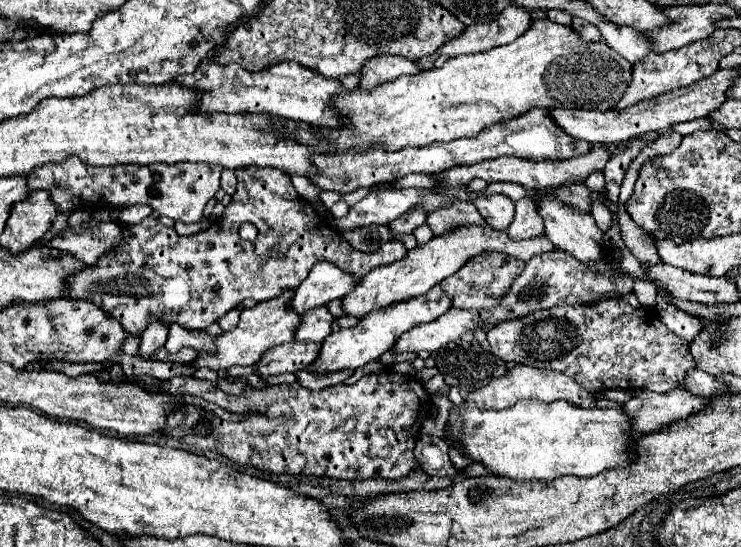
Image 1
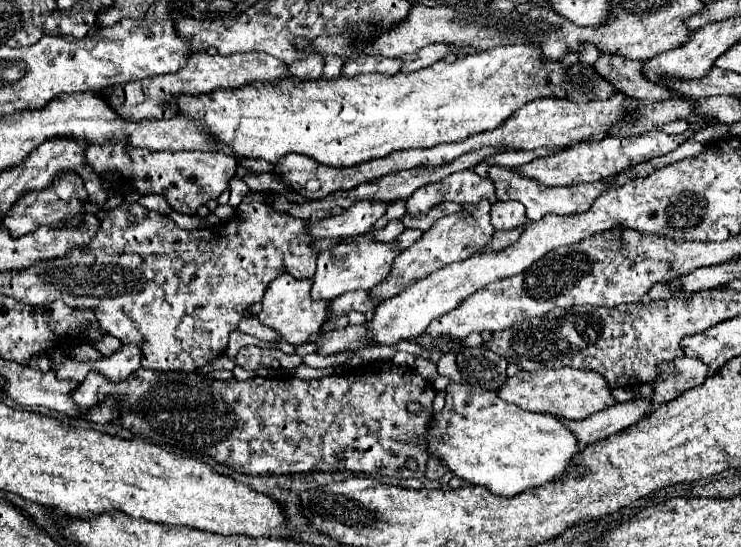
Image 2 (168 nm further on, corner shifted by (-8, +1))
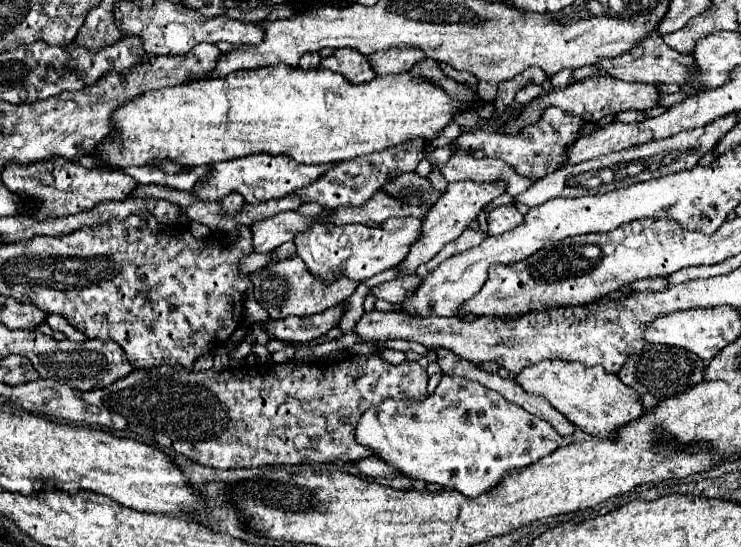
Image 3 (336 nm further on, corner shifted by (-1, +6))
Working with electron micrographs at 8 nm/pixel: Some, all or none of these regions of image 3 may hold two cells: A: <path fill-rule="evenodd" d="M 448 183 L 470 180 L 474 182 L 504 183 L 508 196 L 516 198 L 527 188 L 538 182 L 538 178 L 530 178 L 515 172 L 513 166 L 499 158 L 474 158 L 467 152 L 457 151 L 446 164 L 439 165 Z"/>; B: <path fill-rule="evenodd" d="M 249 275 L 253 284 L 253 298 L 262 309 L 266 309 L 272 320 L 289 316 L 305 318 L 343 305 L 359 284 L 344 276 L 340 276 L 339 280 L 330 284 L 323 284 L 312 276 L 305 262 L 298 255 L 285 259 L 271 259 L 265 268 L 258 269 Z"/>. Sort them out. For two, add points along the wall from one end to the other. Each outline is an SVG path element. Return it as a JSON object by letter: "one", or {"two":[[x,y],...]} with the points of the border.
{"A":"one","B":"one"}

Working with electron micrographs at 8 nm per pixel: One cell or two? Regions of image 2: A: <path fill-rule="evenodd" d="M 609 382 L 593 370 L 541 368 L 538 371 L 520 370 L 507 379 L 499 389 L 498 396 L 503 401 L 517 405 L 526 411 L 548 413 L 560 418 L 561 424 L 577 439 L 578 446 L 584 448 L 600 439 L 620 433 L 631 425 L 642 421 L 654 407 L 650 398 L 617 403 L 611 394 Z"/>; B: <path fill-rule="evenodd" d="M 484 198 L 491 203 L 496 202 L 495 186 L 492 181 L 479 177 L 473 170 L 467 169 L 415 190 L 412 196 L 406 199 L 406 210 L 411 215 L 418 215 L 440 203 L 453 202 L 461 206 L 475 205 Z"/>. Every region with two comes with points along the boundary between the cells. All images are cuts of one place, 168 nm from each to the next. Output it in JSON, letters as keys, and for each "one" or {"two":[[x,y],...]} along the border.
{"A":{"two":[[615,404],[593,412],[581,419],[560,418]]},"B":"one"}

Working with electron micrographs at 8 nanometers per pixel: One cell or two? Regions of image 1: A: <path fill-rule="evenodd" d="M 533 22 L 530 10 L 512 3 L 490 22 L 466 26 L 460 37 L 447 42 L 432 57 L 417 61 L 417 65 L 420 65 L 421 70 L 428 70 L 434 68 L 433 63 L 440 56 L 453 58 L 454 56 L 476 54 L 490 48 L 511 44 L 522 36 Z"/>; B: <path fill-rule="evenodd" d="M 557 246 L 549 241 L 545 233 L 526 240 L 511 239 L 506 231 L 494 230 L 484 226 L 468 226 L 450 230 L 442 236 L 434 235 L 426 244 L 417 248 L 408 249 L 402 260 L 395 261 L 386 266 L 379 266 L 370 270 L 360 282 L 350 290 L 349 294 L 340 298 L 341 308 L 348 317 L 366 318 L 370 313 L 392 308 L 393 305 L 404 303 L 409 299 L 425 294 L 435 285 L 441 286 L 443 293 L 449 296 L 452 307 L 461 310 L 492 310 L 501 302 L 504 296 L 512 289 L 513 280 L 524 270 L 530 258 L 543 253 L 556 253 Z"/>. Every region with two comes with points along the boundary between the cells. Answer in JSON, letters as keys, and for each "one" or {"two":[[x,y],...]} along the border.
{"A":"one","B":{"two":[[525,263],[518,257],[503,251],[487,250],[473,255],[452,274],[437,284]]}}

